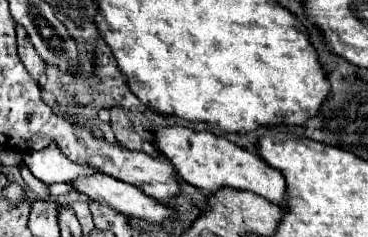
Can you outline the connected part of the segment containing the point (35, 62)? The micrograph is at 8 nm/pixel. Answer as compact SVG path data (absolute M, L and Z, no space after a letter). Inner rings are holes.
M17 25L17 45L19 45L19 57L21 57L23 65L25 65L25 69L31 73L33 79L39 79L41 73L45 71L45 61L35 51L33 43L27 37L27 31L21 25Z

